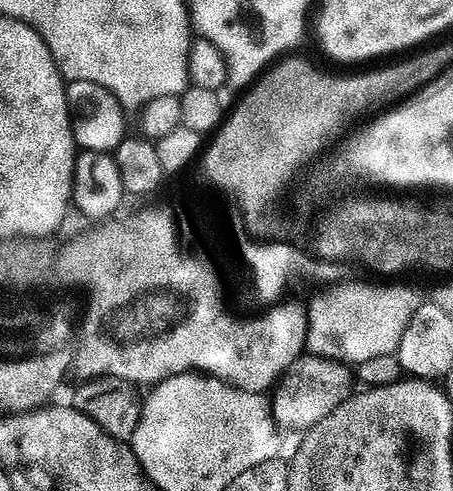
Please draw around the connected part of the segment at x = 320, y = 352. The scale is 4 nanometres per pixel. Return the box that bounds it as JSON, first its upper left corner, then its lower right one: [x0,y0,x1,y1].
[305,283,420,366]

